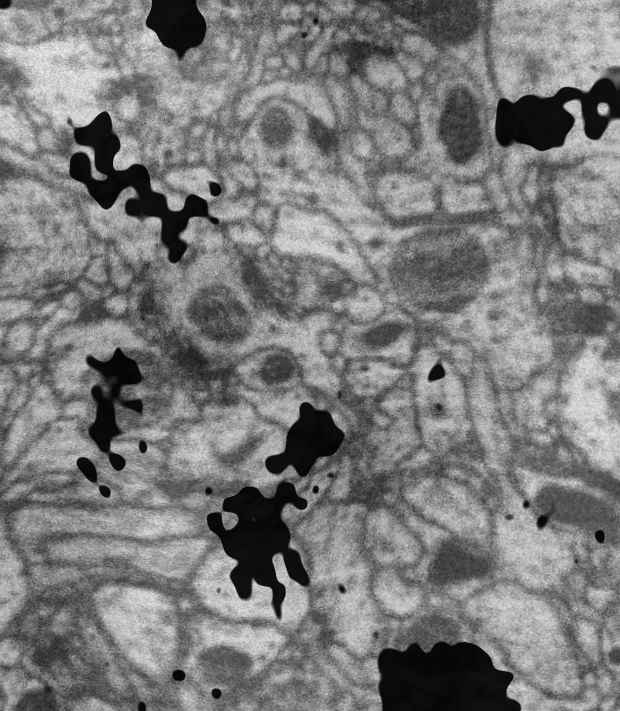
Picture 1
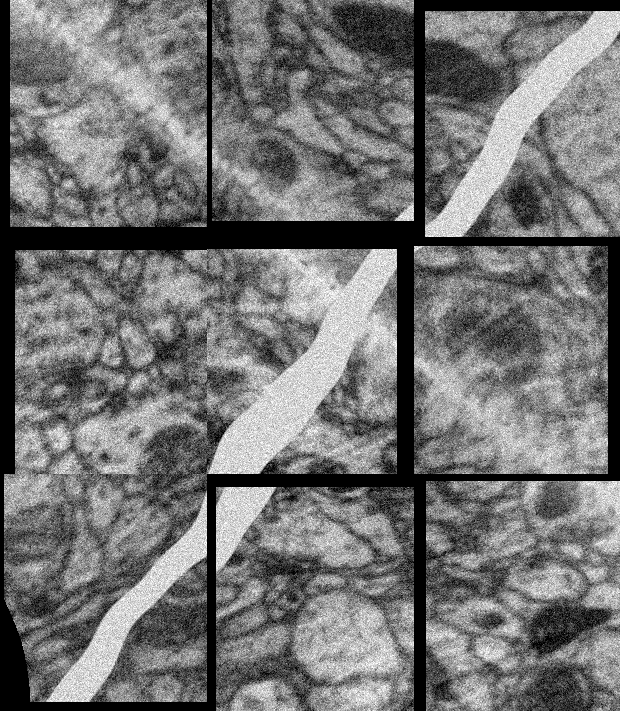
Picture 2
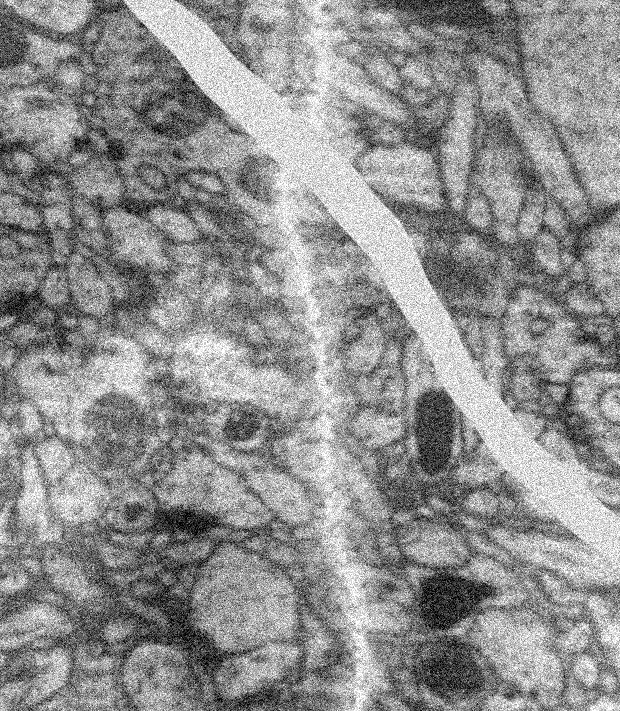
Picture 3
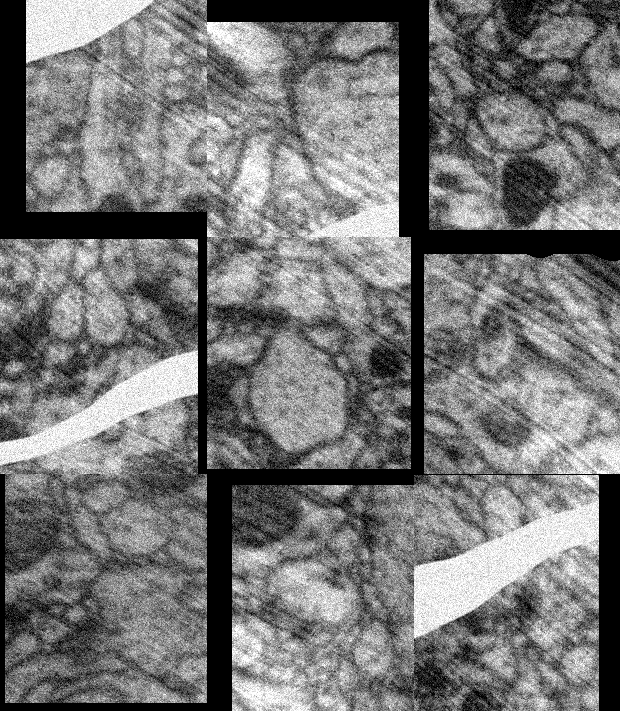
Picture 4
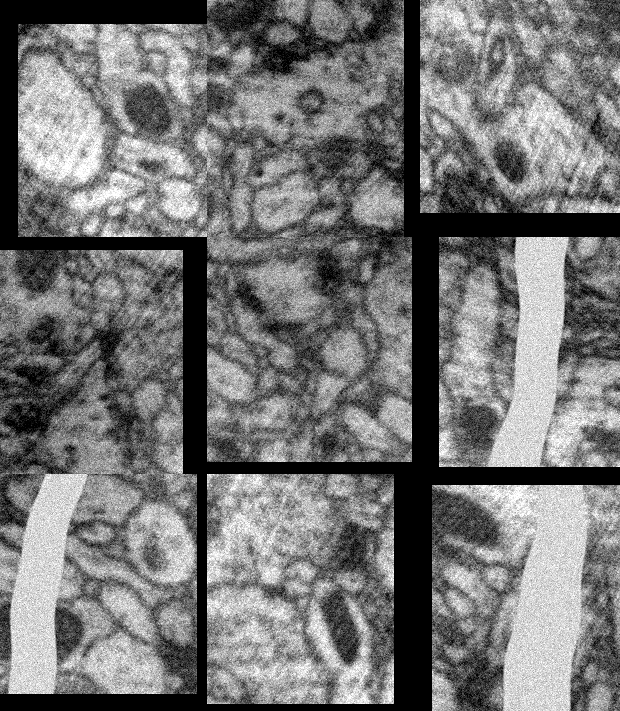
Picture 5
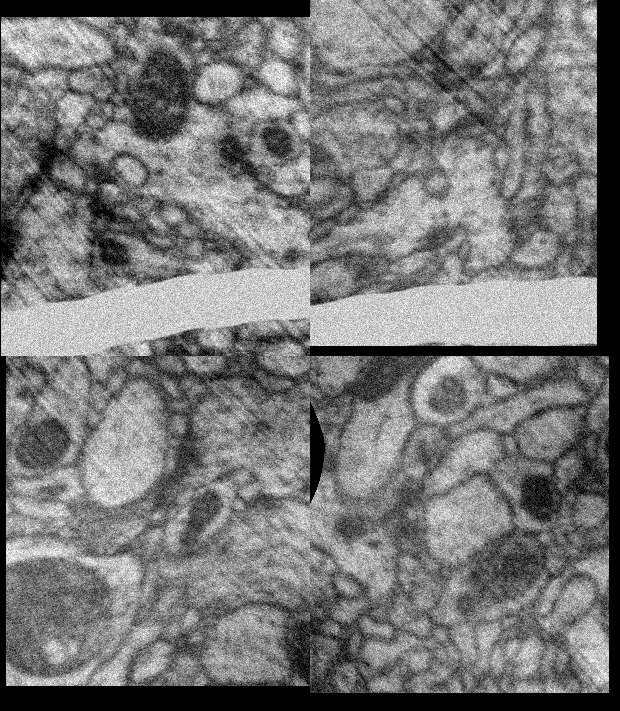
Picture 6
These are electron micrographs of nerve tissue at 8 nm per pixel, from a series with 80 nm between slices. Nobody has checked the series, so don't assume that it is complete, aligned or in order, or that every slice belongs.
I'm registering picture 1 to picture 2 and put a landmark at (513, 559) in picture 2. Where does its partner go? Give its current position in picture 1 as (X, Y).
(407, 463)

